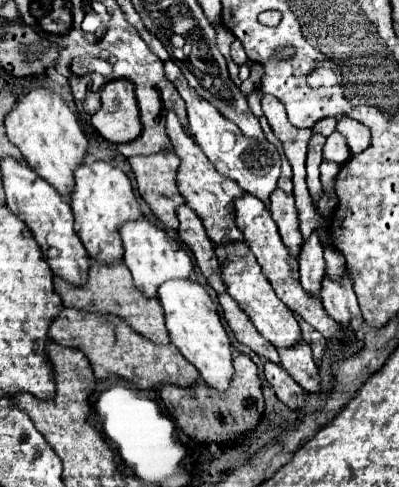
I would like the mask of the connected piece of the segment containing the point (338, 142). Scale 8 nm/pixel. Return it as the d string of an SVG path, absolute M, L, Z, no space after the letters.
M332 132L324 144L324 160L344 164L348 158L350 158L350 152L348 152L344 138L340 138L338 132Z

